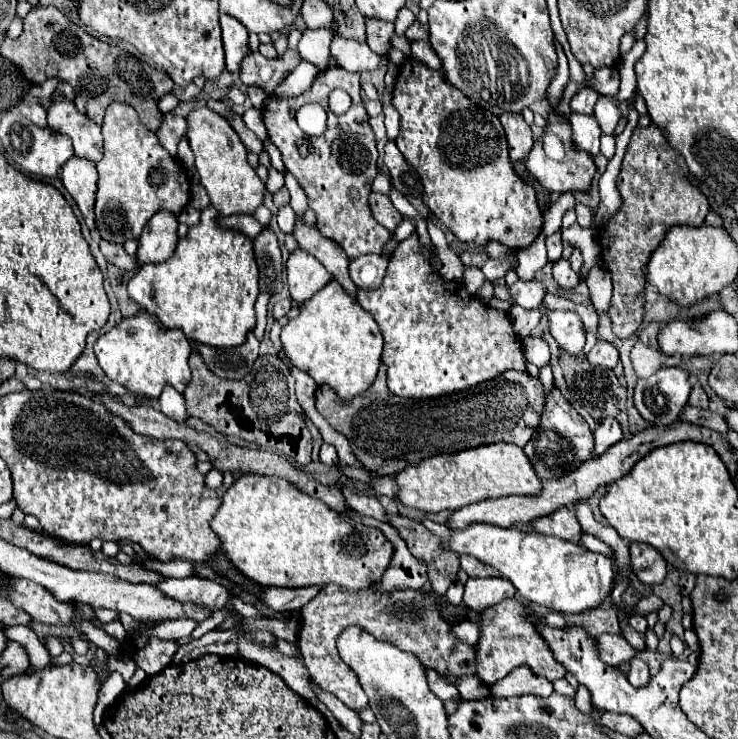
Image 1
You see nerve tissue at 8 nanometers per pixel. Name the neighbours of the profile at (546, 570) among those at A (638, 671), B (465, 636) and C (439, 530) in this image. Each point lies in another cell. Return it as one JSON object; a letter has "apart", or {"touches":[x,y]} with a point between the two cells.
{"A":"apart","B":"apart","C":{"touches":[448,538]}}

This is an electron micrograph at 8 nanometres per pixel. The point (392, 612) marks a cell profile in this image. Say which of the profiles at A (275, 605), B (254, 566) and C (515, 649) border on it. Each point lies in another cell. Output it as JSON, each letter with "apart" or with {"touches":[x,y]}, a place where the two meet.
{"A":{"touches":[313,598]},"B":{"touches":[345,587]},"C":{"touches":[474,659]}}

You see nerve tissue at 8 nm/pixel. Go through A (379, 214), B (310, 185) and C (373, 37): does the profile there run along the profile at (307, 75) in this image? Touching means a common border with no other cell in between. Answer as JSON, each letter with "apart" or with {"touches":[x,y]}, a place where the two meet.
{"A":"apart","B":{"touches":[298,94]},"C":"apart"}

